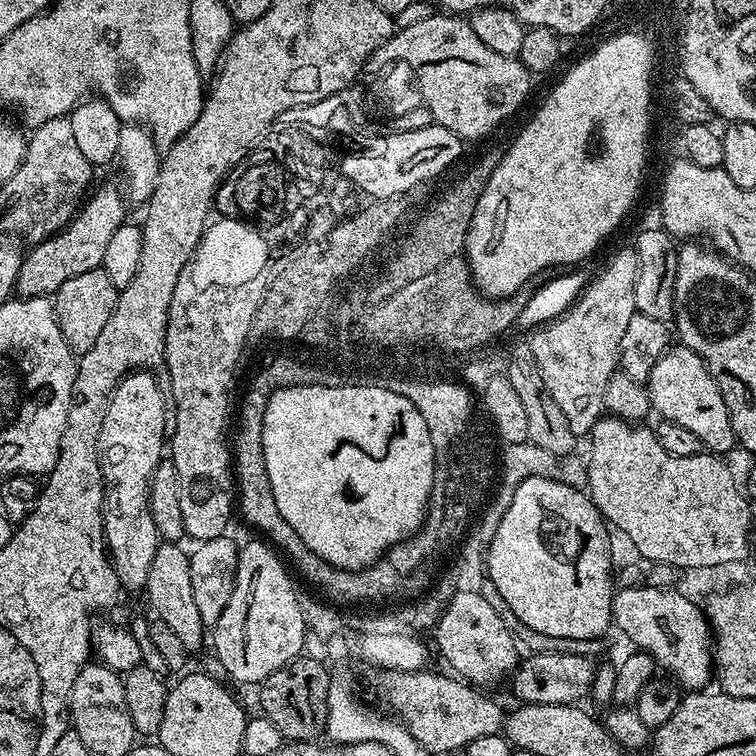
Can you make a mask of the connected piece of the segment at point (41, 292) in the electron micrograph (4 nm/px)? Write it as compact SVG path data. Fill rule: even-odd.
M104 184L98 188L81 203L75 218L61 232L47 236L43 242L31 245L23 253L15 286L15 291L21 297L55 297L56 291L62 286L62 282L66 282L66 278L86 274L86 270L94 270L103 265L110 237L114 235L114 230L118 230L118 226L126 222L126 196L119 187L116 189L112 184Z

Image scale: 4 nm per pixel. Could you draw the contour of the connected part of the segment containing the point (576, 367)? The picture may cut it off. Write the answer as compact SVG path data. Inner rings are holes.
M628 246L621 252L614 253L609 258L608 265L597 276L593 275L589 279L567 311L538 328L541 336L536 337L535 348L541 372L544 372L544 377L548 381L546 388L550 392L550 398L554 398L563 416L570 422L570 429L577 438L587 437L597 421L605 415L606 382L610 382L610 378L618 371L622 330L626 330L630 318L637 313L634 302L634 286L637 278L638 254L635 247Z

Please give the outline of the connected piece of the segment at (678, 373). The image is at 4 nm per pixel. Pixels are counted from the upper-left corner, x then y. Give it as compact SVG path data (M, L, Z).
M683 346L669 347L658 358L654 370L650 370L646 387L652 412L658 414L657 417L678 422L678 426L686 426L686 430L694 430L709 453L725 454L737 447L722 390L718 390L715 378L708 373L707 364L698 354L694 354L694 350Z

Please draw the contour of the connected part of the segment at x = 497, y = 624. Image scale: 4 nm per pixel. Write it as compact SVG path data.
M459 591L437 621L434 635L445 662L453 668L449 669L473 686L496 684L503 678L504 672L506 676L516 670L518 641L509 632L506 622L502 622L498 610L494 610L494 606L490 606L490 602L486 602L479 591Z

